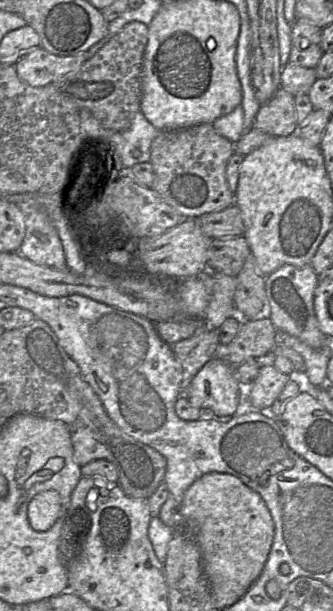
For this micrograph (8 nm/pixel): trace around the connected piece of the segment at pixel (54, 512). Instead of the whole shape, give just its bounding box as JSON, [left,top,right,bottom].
[28,490,61,532]

